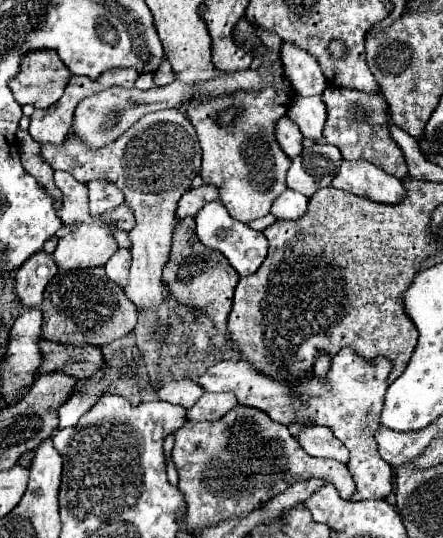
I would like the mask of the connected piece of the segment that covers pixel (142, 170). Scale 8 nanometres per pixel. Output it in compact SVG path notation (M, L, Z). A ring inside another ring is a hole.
M178 109L148 113L116 141L100 149L92 149L74 133L68 133L58 145L40 145L40 157L52 169L68 171L80 183L110 181L124 193L124 203L132 209L136 219L136 227L128 233L132 241L132 267L124 293L140 313L154 313L164 301L164 285L160 277L170 253L176 205L180 197L190 189L194 175L200 171L202 153L196 129L192 127L190 119Z

